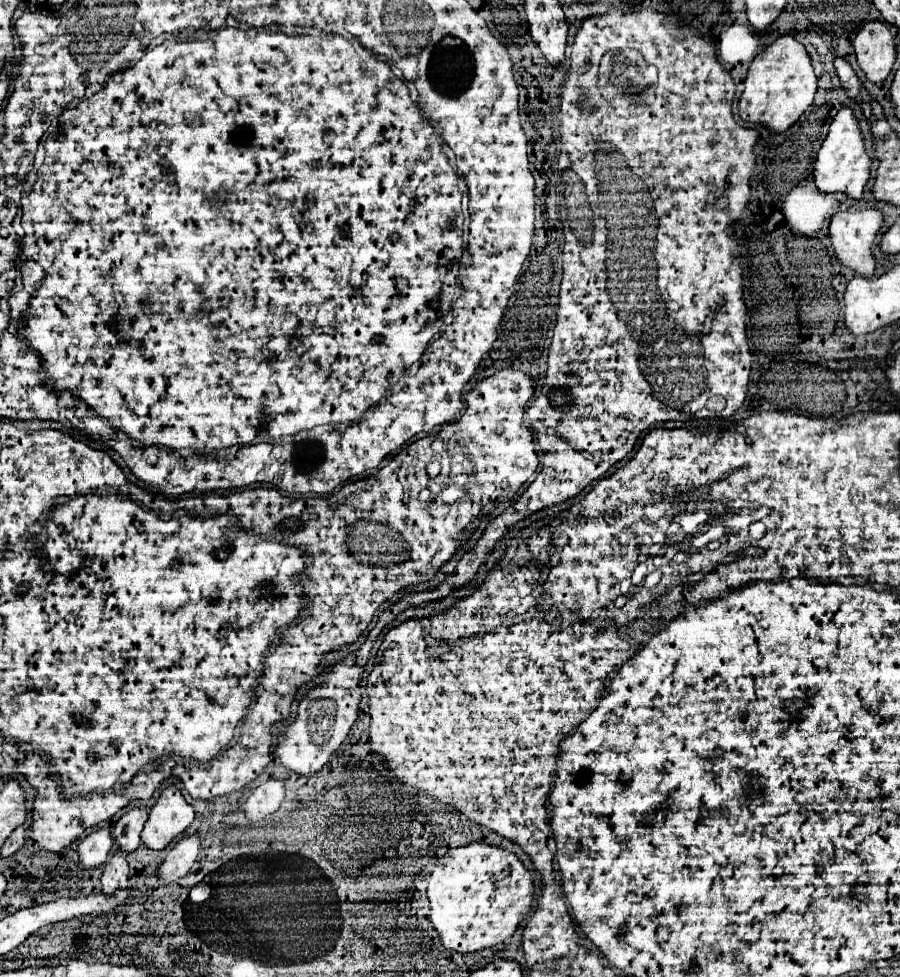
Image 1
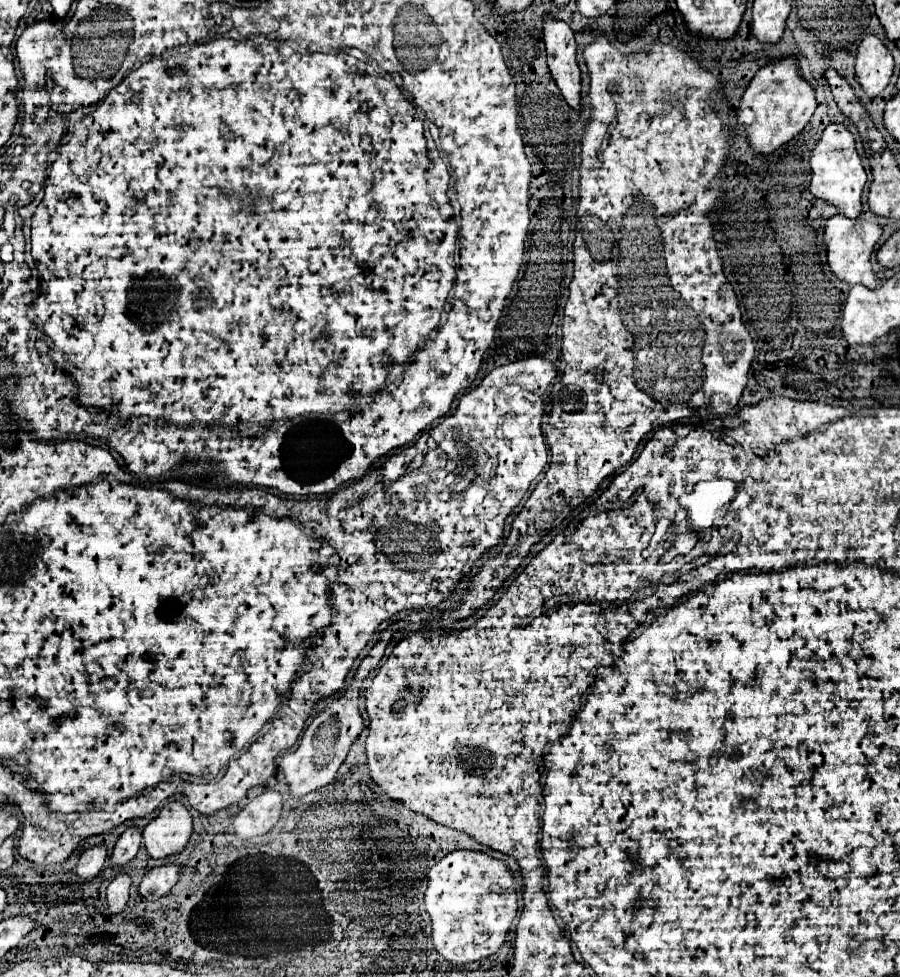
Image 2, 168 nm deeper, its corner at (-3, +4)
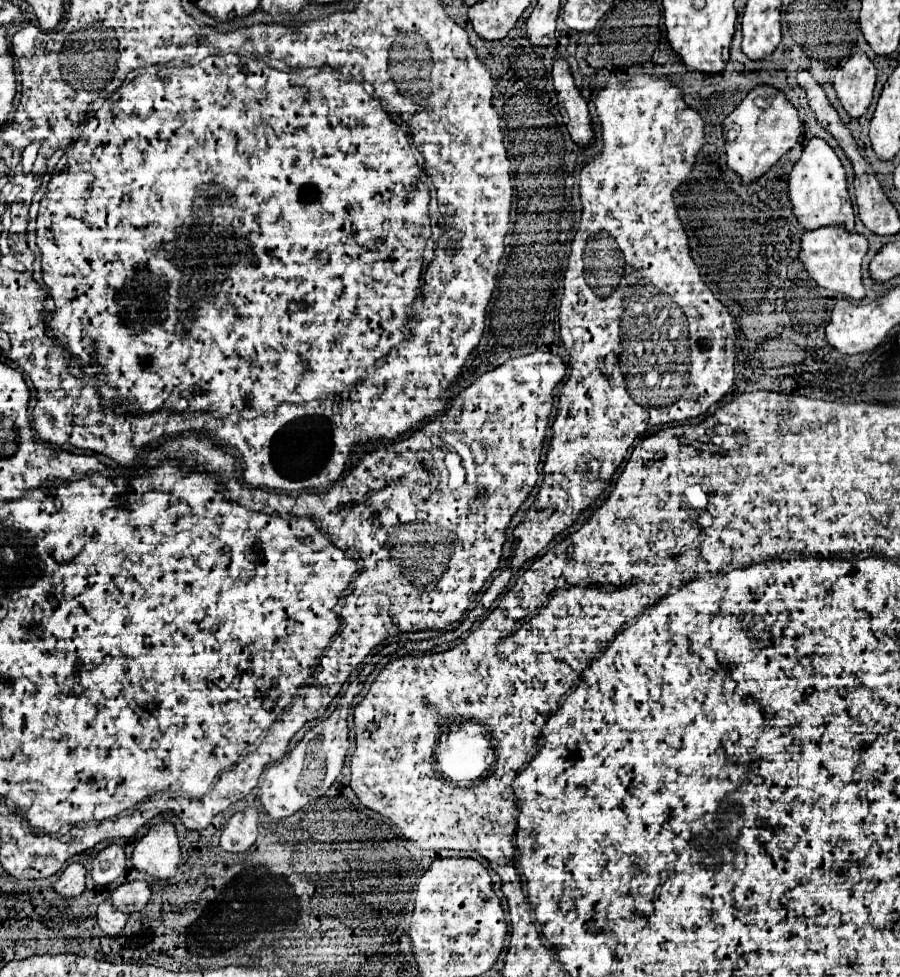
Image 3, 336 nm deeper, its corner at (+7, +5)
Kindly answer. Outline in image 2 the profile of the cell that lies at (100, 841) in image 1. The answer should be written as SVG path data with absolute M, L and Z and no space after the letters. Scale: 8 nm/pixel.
M92 846L82 852L74 872L78 874L80 880L94 880L106 866L106 848L104 846Z

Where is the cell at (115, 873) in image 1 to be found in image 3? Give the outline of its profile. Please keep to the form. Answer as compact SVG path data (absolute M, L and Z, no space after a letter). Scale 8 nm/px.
M110 897L104 899L104 905L98 905L98 925L106 935L120 935L122 927L126 925L128 915L124 915L122 911L116 911L112 907Z

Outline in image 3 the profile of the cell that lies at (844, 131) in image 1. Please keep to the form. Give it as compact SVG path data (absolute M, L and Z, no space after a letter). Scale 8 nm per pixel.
M812 137L804 147L800 159L796 161L790 179L788 195L792 201L792 211L800 225L806 229L818 229L824 225L844 225L846 231L854 229L854 209L848 193L846 171L834 149L820 137Z

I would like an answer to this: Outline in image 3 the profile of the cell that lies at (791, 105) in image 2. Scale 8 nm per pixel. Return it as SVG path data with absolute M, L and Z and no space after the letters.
M758 85L750 89L740 105L724 119L728 167L736 171L744 183L750 183L752 175L764 175L762 171L768 171L788 149L798 143L802 133L800 127L798 109L780 89L772 85Z

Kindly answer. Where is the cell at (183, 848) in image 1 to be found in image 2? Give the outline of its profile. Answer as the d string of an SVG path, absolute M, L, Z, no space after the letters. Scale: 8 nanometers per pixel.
M178 864L156 866L152 868L138 886L138 894L144 900L158 900L170 892L170 888L178 882L182 868Z

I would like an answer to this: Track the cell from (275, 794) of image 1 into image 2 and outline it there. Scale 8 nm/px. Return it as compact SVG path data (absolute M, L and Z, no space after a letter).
M268 790L250 800L234 818L238 838L254 838L270 832L282 814L282 794Z

